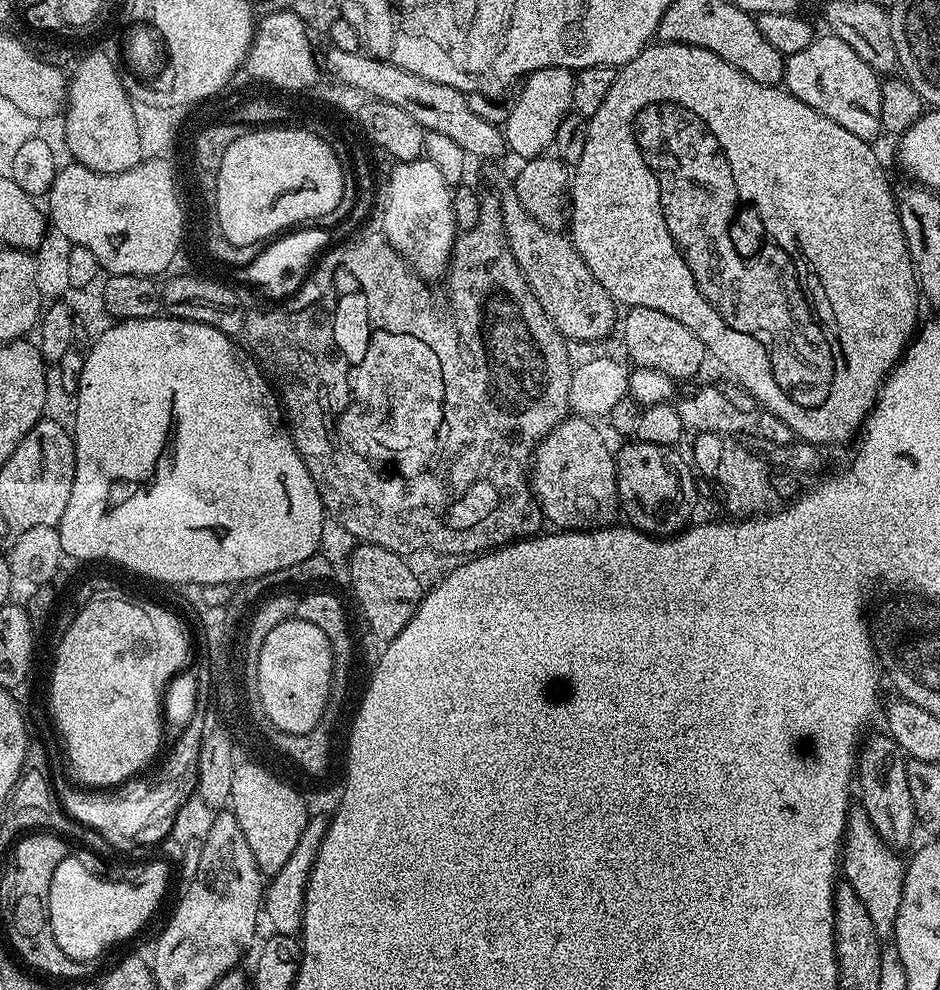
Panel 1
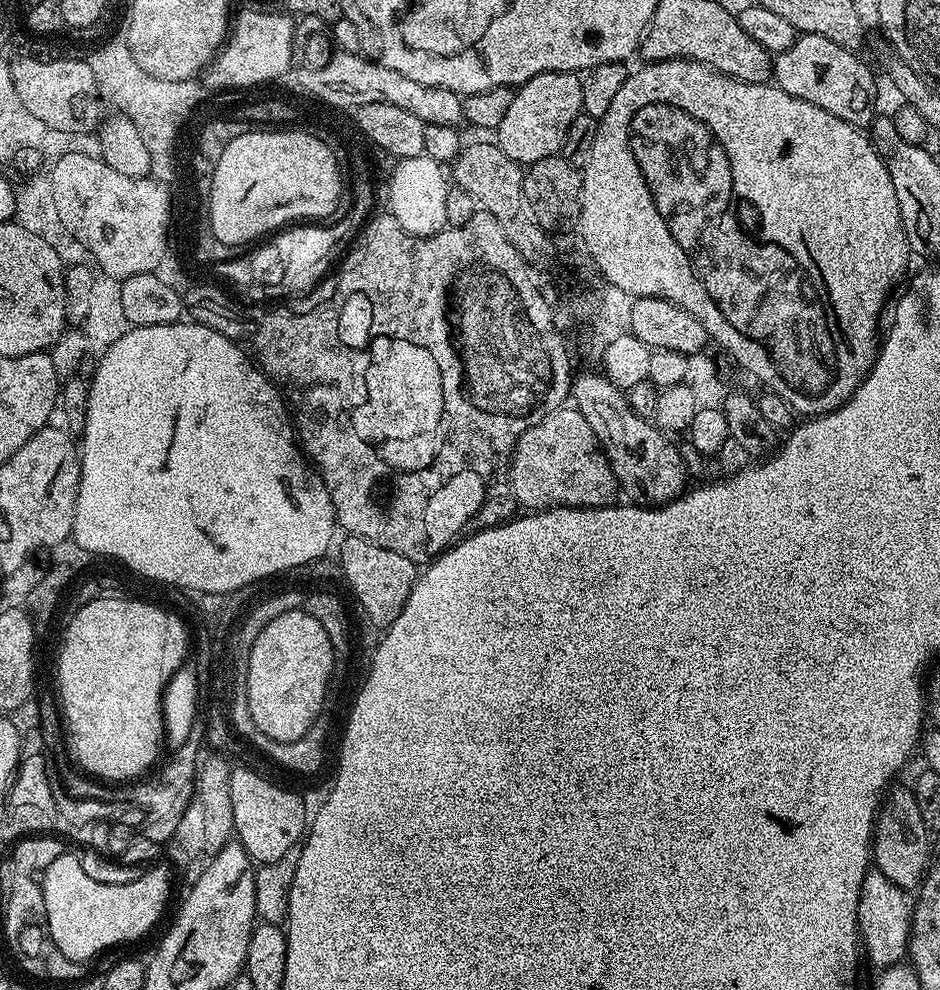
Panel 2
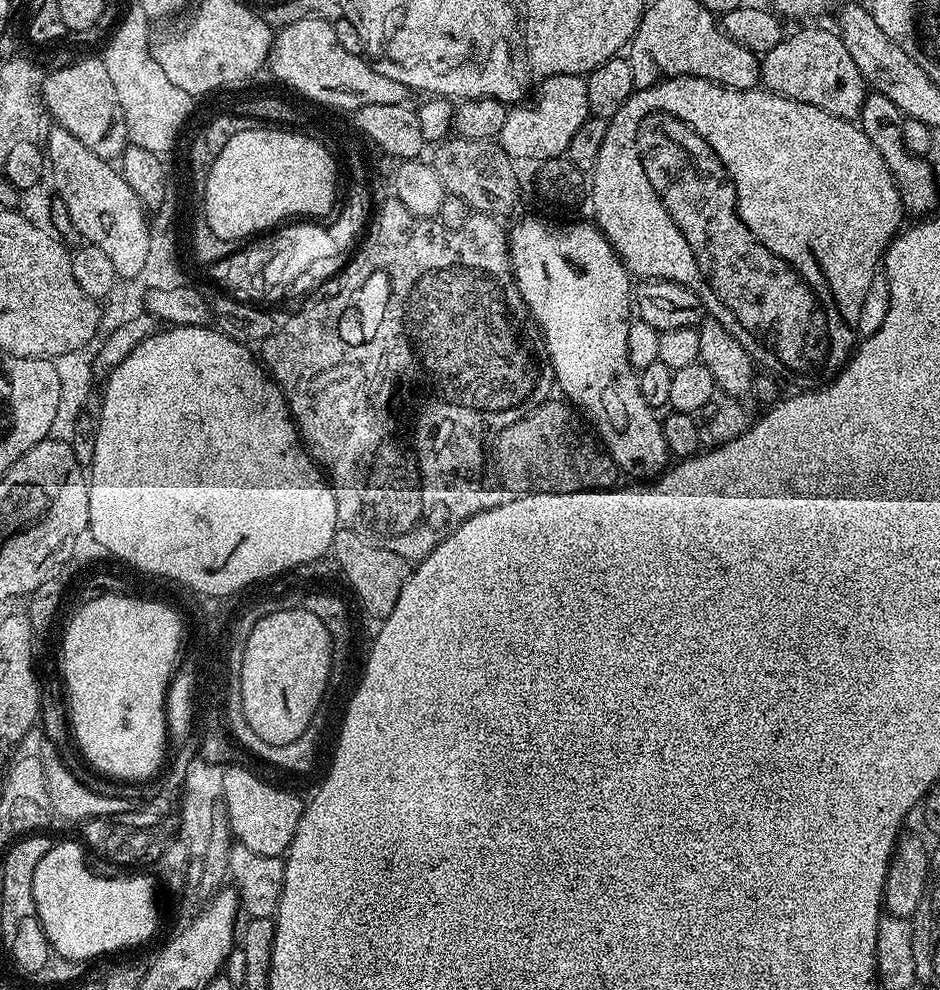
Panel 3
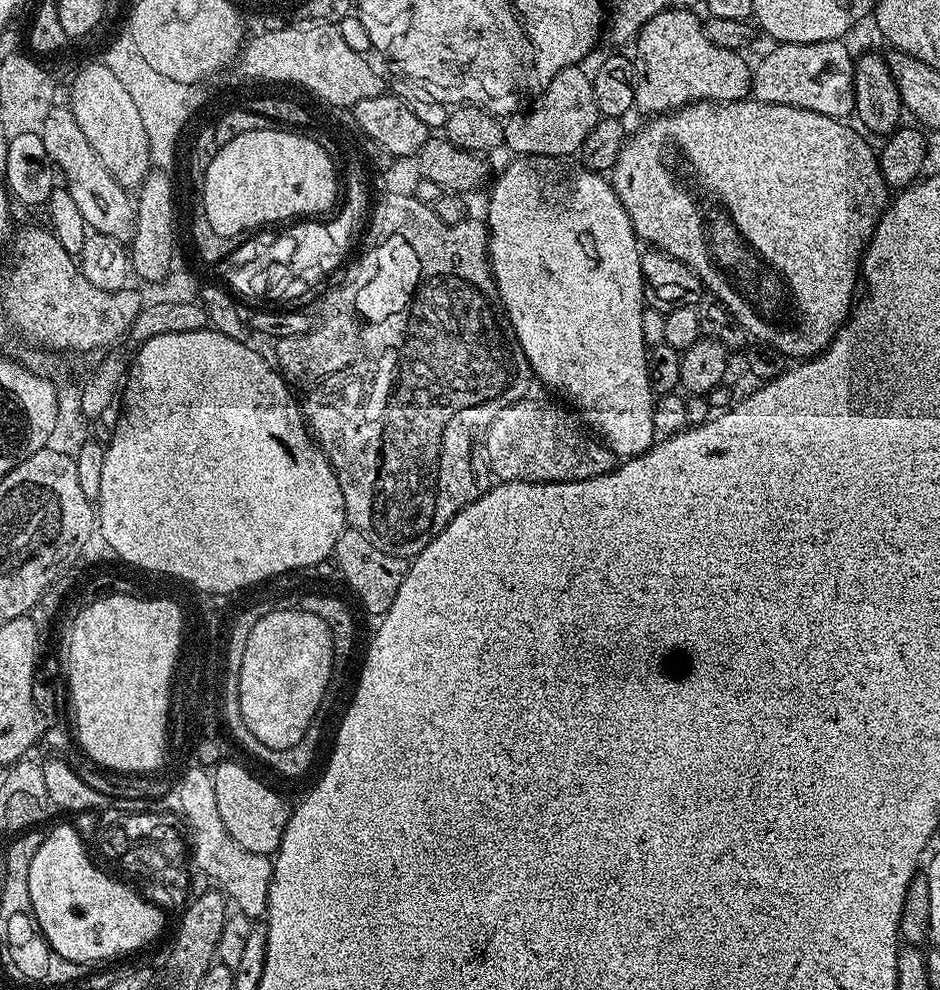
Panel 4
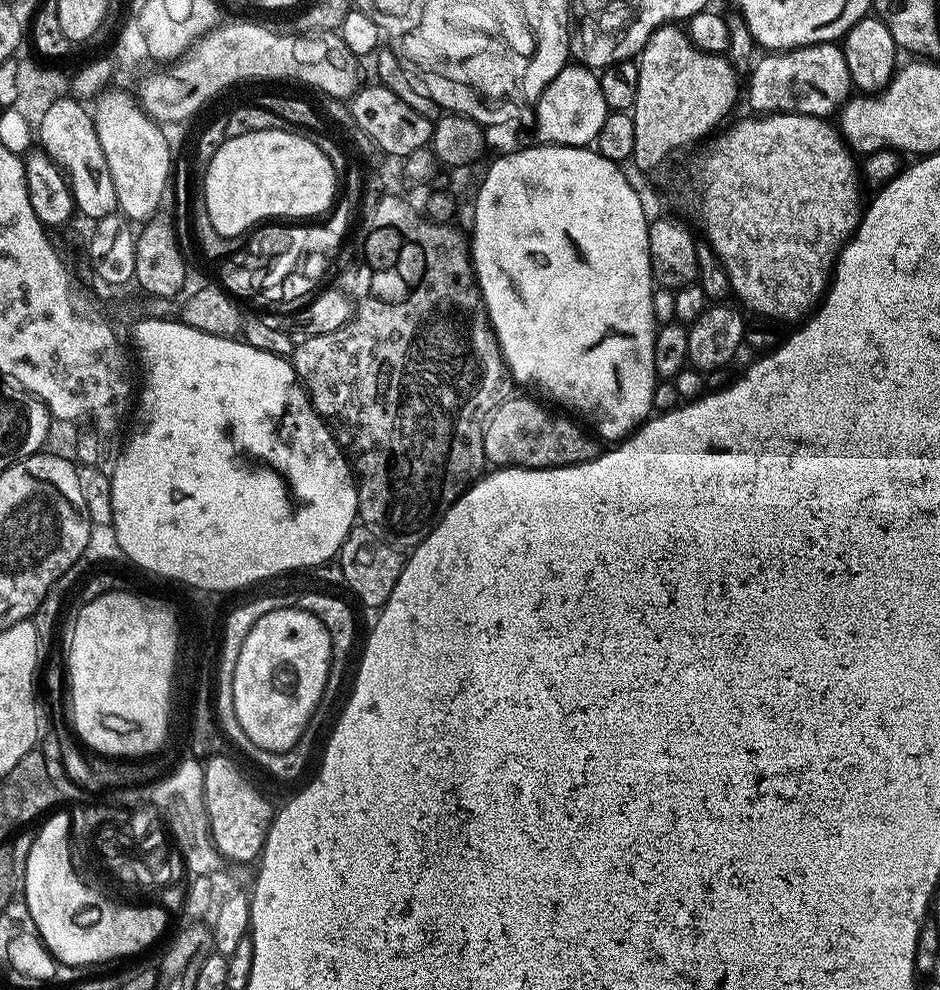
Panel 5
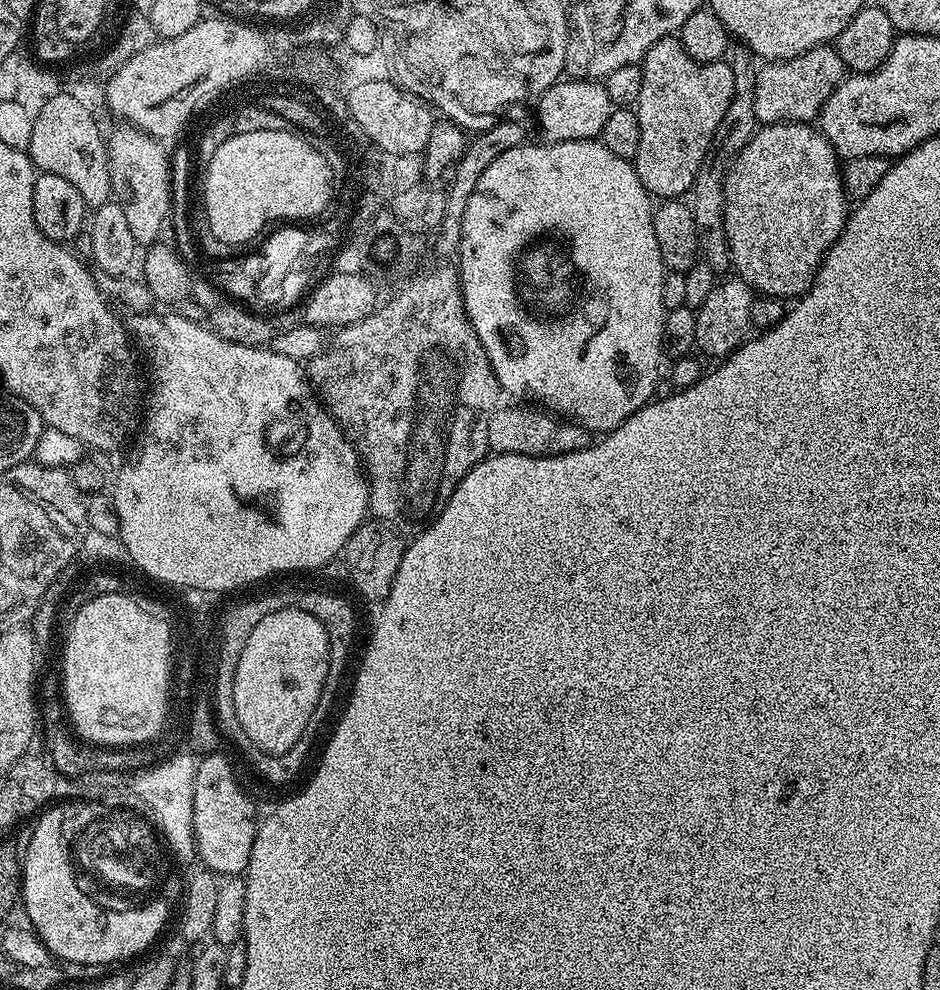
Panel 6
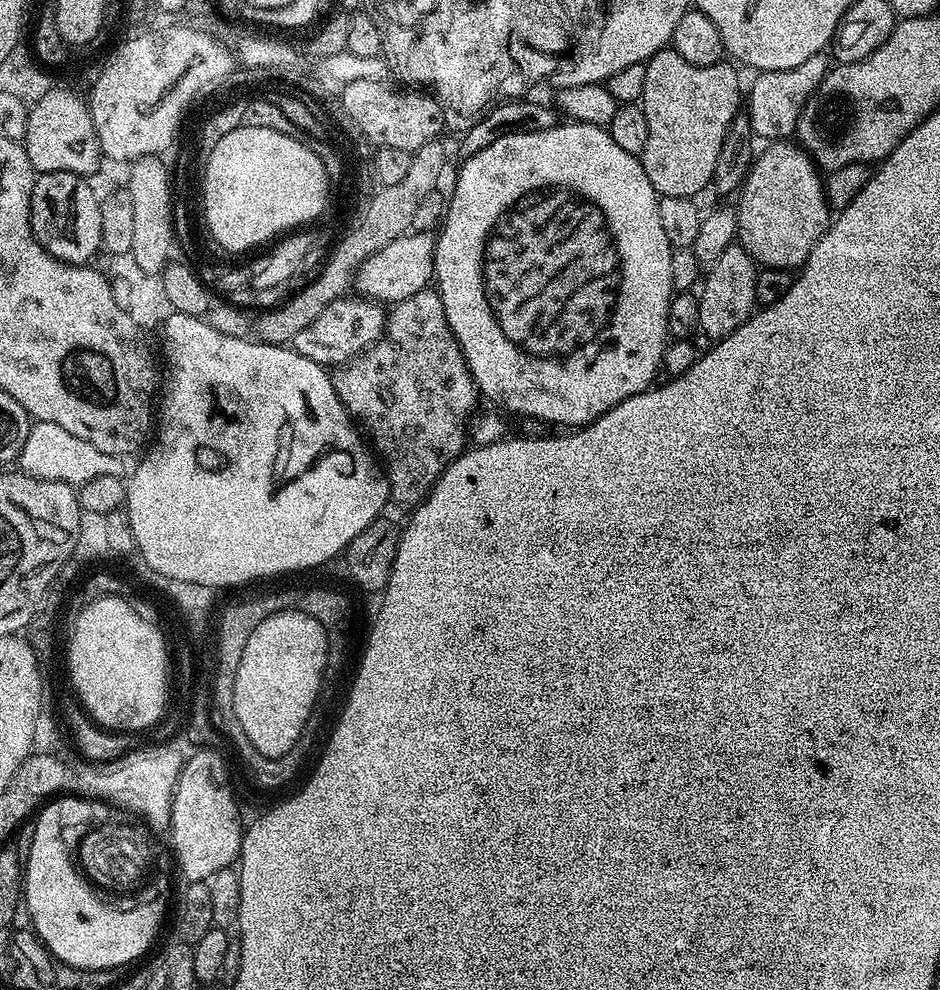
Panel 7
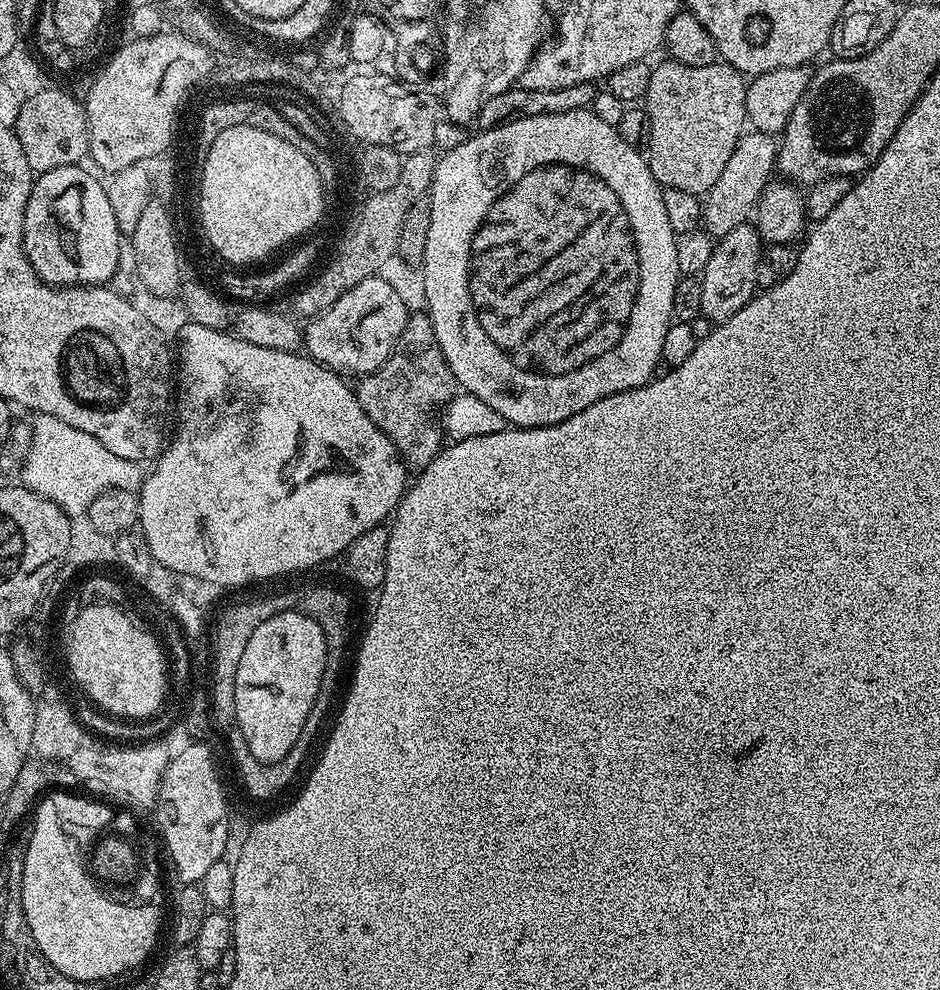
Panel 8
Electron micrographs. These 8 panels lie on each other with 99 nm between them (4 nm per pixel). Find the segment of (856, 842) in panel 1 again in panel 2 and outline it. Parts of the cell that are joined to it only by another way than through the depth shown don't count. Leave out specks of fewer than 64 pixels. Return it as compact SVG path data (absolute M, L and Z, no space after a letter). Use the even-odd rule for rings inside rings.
M869 870L864 876L858 904L858 926L862 937L862 952L876 970L901 963L908 955L908 935L912 929L914 900L905 889L894 886L886 874Z

